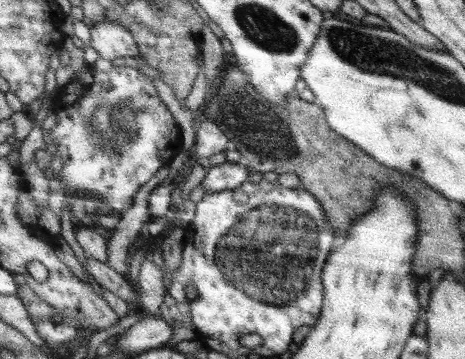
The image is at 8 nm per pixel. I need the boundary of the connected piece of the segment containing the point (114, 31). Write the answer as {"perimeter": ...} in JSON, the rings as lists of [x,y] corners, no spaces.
{"perimeter":[[[93,22],[88,45],[94,47],[99,57],[112,61],[118,57],[139,57],[137,42],[129,29],[123,25],[109,22]]]}

